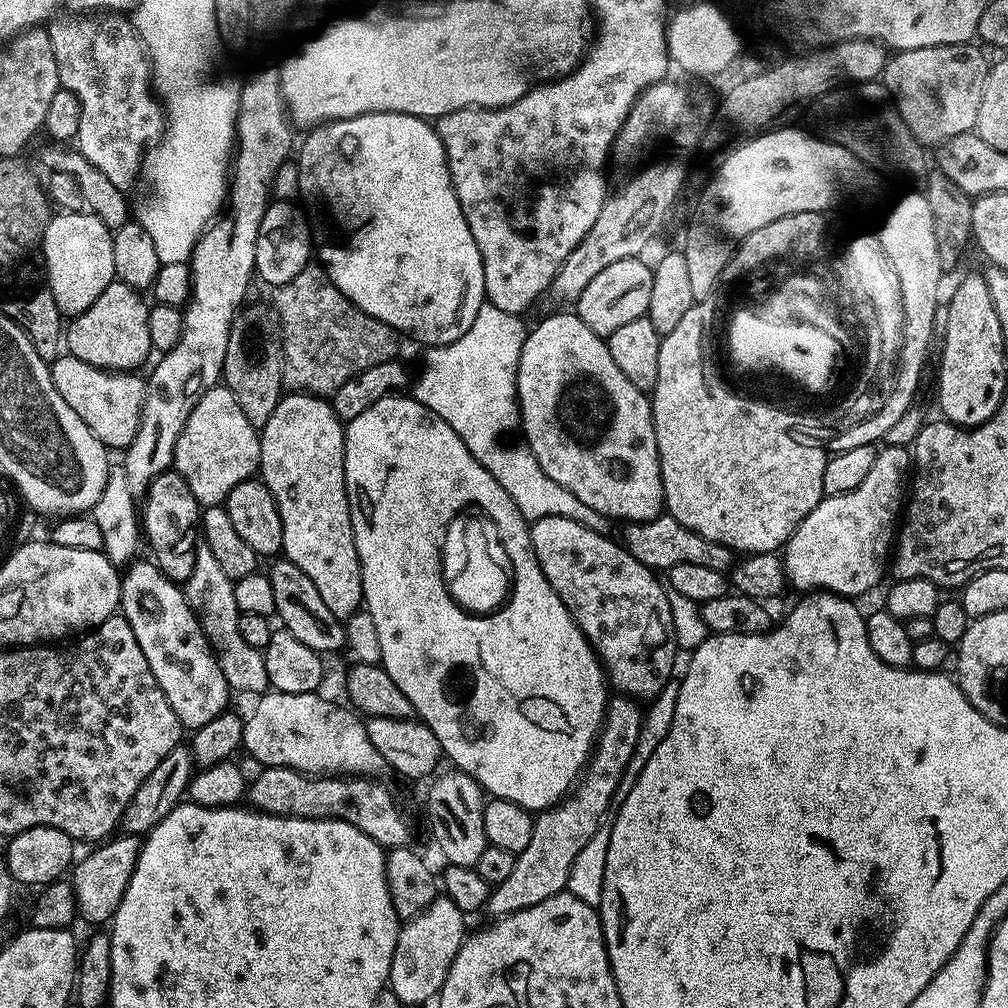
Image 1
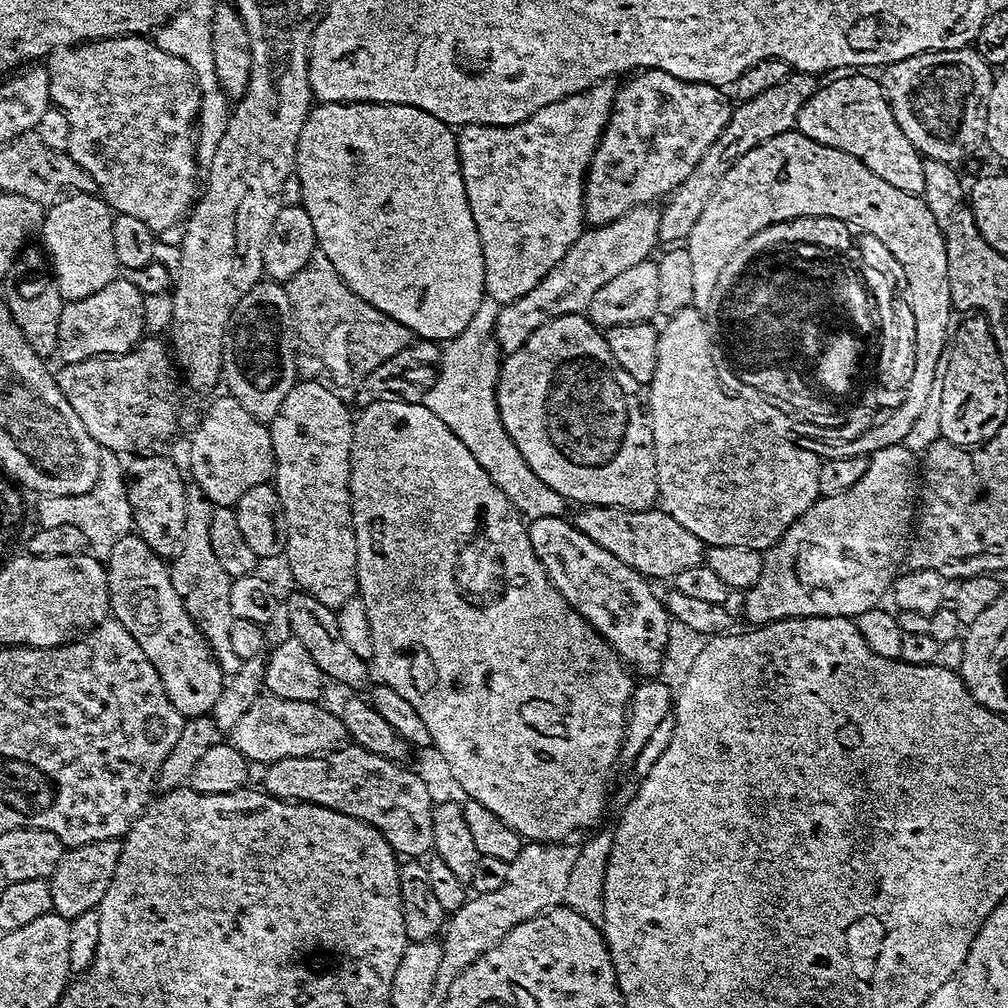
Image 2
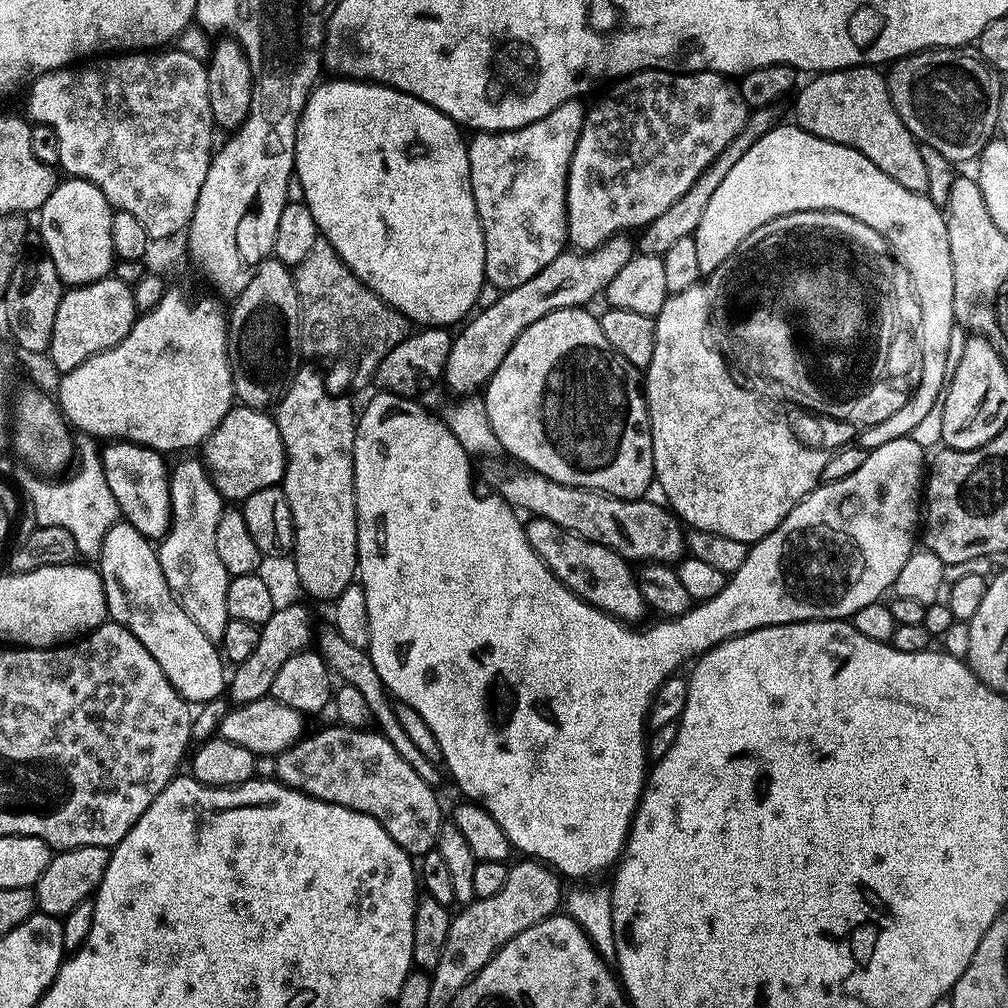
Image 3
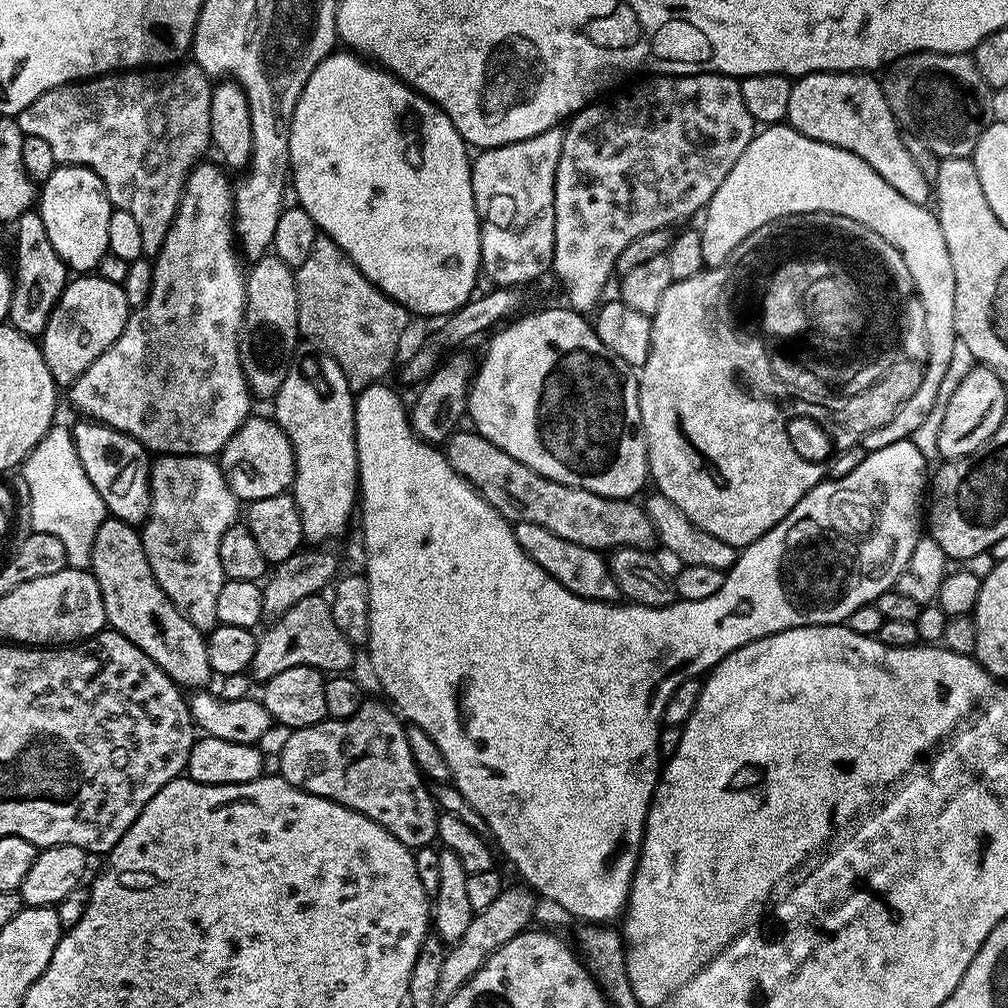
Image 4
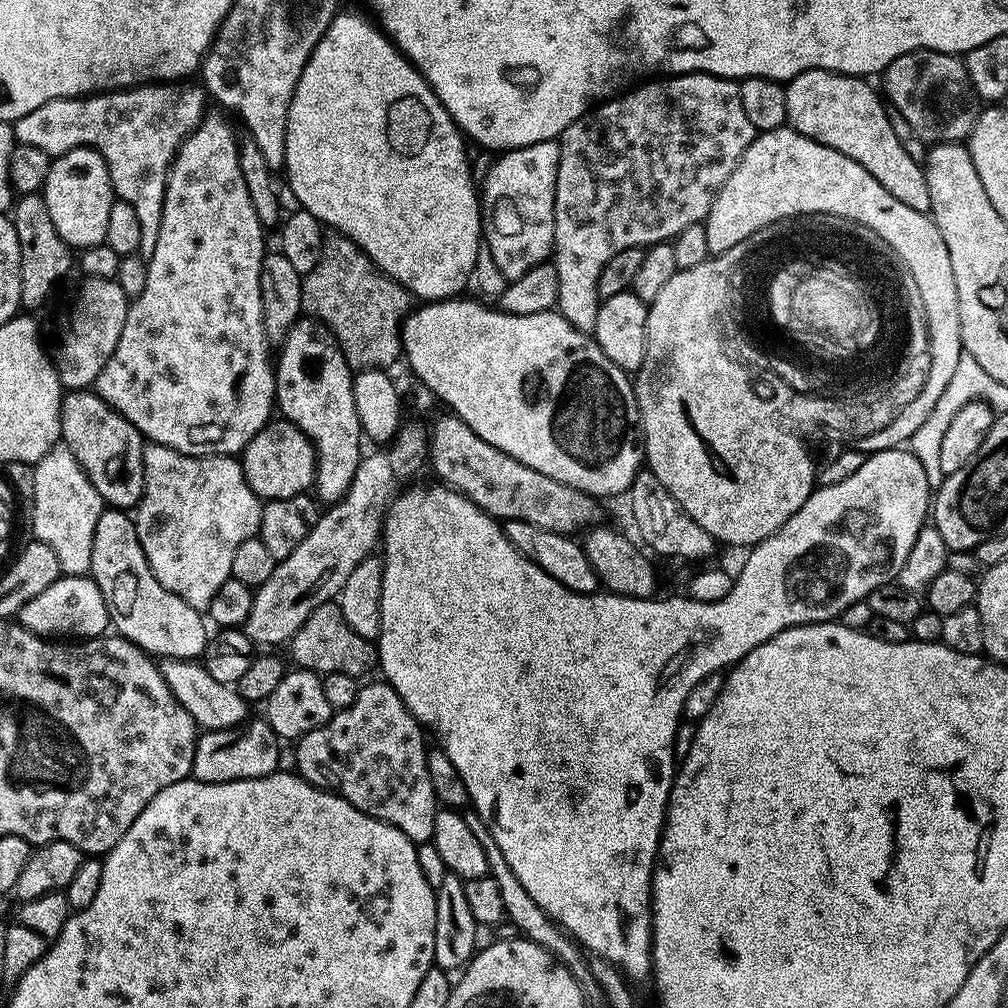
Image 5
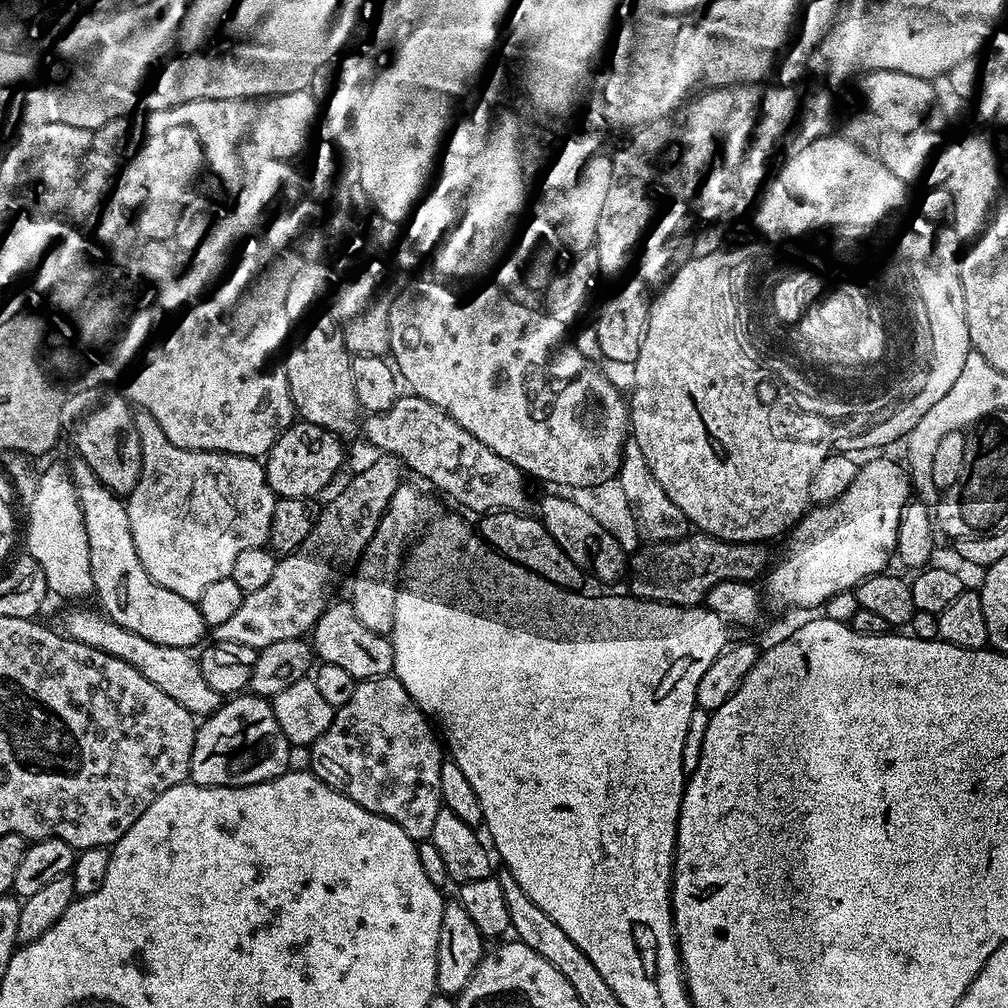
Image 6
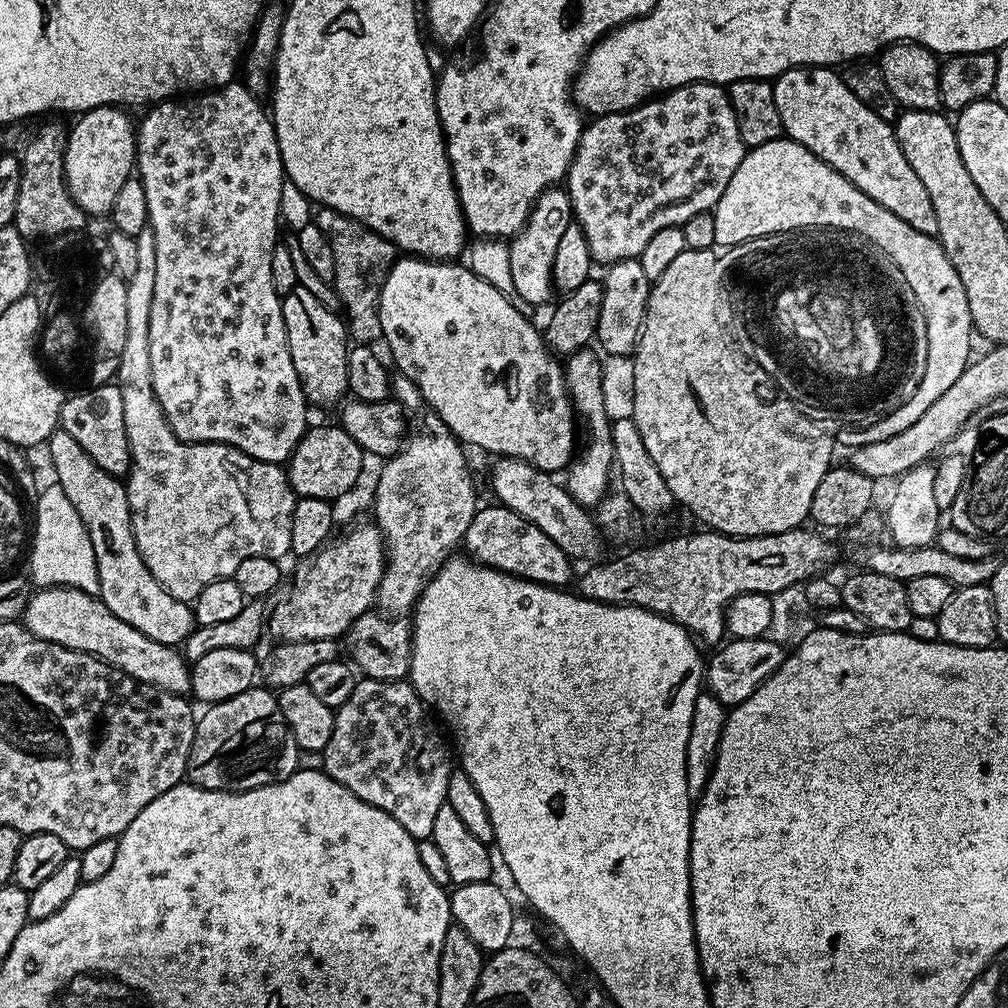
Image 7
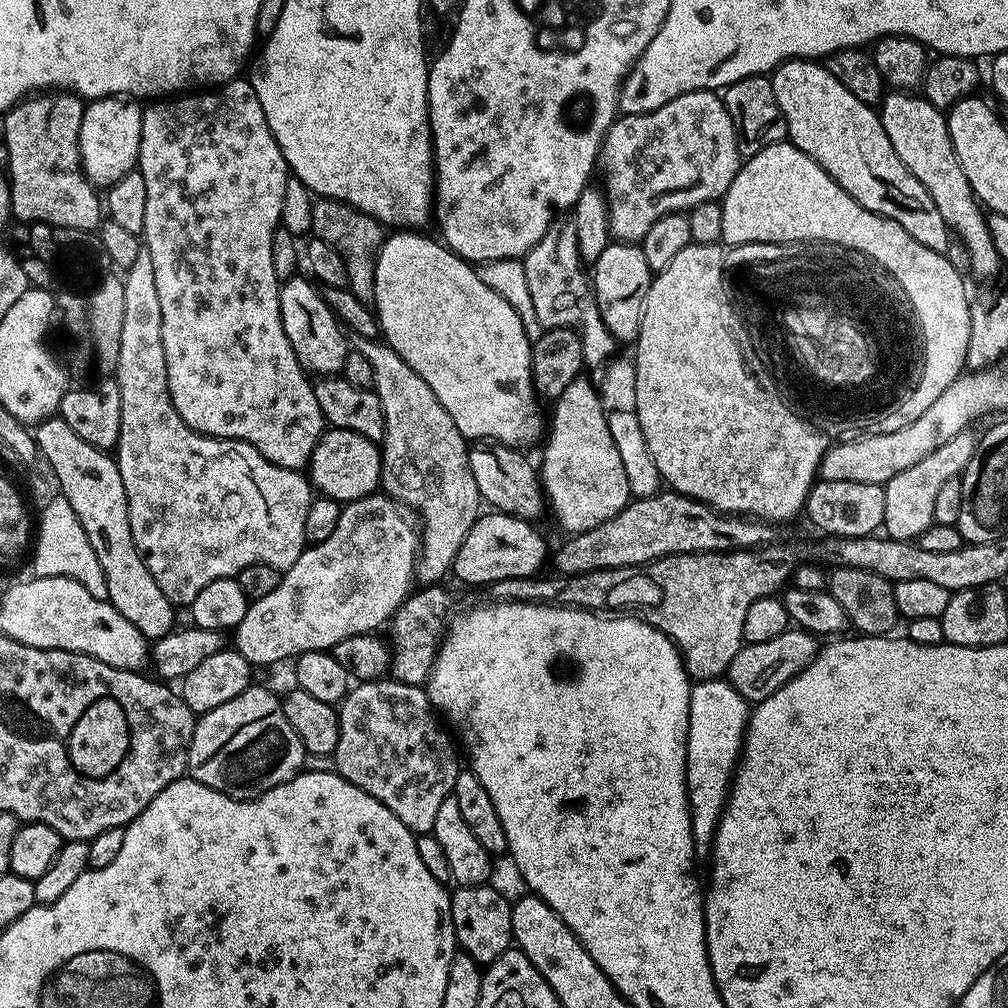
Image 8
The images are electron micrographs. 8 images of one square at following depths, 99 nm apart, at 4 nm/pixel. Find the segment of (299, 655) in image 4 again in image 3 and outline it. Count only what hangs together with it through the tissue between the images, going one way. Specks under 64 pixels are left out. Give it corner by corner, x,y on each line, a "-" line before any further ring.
297,602
285,609
273,611
272,617
267,622
259,625
260,637
250,650
250,658
246,662
235,665
233,674
226,684
226,696
233,705
249,704
255,700
263,700
271,693
274,674
282,670
282,662
294,654
305,651
309,647
308,635
312,628
308,625
308,612
302,606
303,603

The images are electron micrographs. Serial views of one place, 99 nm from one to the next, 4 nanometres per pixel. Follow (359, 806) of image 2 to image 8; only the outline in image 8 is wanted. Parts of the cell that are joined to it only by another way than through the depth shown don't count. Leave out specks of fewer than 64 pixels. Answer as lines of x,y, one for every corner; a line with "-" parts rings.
391,678
366,680
349,687
347,696
338,705
338,715
340,717
340,725
338,726
338,746
334,753
334,761
336,760
336,764
334,764
335,771
339,772
342,778
346,778
346,782
354,782
354,786
358,786
362,790
366,790
366,794
378,798
378,802
382,802
388,807
413,834
431,833
432,827
434,826
434,818
438,815
438,810
442,806
442,802
446,802
446,798
452,795
454,782
462,770
462,760
460,764
459,758
456,757
457,745
454,743
451,735
448,737
444,733
445,725
443,723
440,725
436,721
438,716
432,704
428,701
427,691
423,687
414,684
400,684
397,680

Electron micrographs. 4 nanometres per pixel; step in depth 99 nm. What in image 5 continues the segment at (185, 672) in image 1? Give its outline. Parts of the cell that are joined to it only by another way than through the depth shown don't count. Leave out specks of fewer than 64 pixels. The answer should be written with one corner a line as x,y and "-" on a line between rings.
109,507
98,518
98,526
94,526
90,576
95,580
98,590
102,590
102,598
108,607
111,627
124,639
136,644
153,658
196,660
203,657
204,649
207,648
210,639
209,625
206,623
205,617
190,606
186,606
186,602
182,602
182,598
178,598
178,594
170,594
170,590
166,590
162,586
162,582
158,582
158,578
154,578
152,567
149,566
146,554
138,542
136,521
127,511

